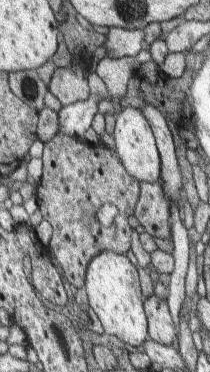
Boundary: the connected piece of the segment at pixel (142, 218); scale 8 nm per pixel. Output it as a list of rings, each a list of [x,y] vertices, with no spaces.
[[[161,181],[142,182],[142,193],[136,207],[136,219],[148,233],[161,239],[172,239],[169,199]]]

